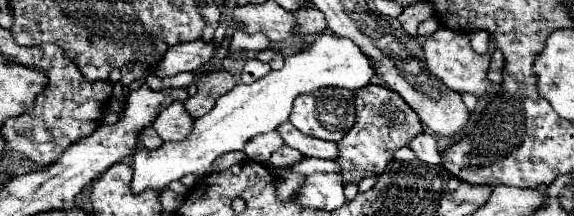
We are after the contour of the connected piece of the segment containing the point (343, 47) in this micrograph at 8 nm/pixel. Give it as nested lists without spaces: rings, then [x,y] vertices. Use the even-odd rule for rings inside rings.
[[[321,34],[309,48],[301,50],[299,54],[287,56],[281,70],[271,70],[267,76],[259,78],[251,86],[237,84],[227,94],[219,96],[211,112],[195,118],[189,138],[181,142],[163,142],[155,150],[137,146],[137,150],[131,154],[131,192],[141,194],[143,190],[165,190],[173,180],[181,180],[189,174],[207,176],[217,156],[233,150],[243,150],[249,138],[271,132],[279,124],[283,124],[289,118],[291,106],[297,96],[311,94],[321,88],[359,90],[367,86],[375,76],[375,62],[371,62],[371,58],[367,58],[359,50],[359,46],[355,46],[355,42],[351,42],[349,38],[339,38],[335,34]]]

